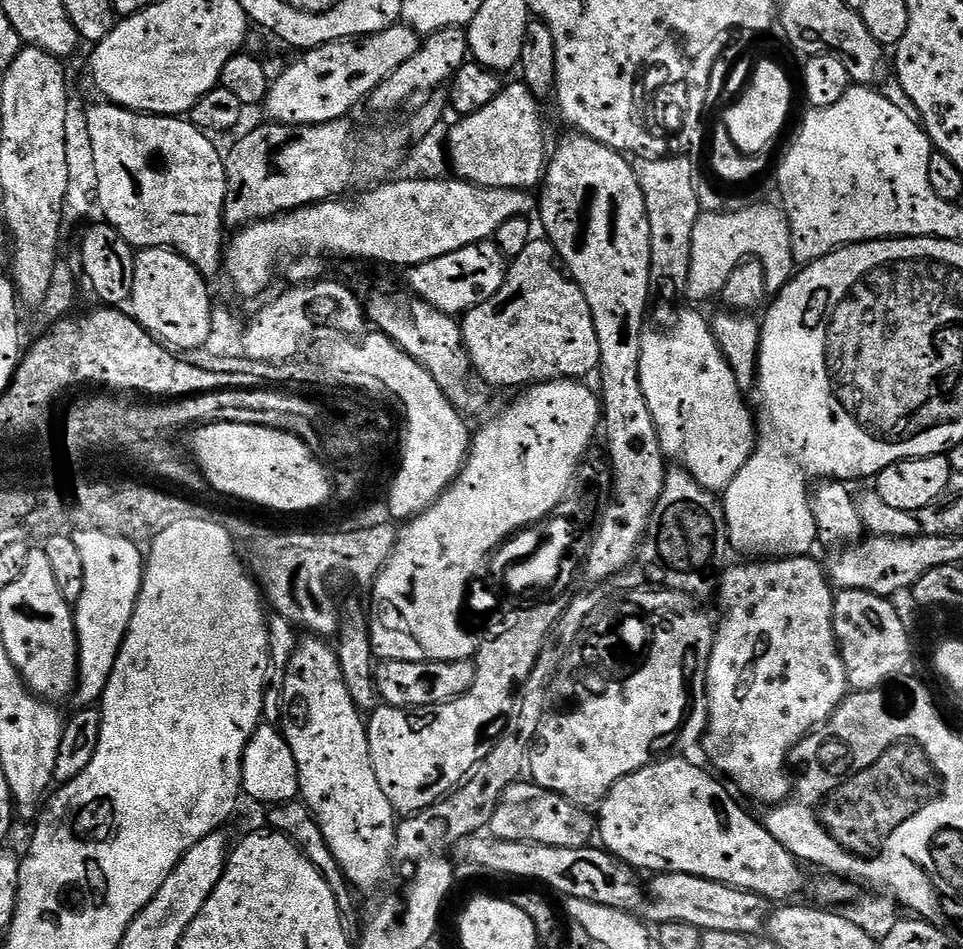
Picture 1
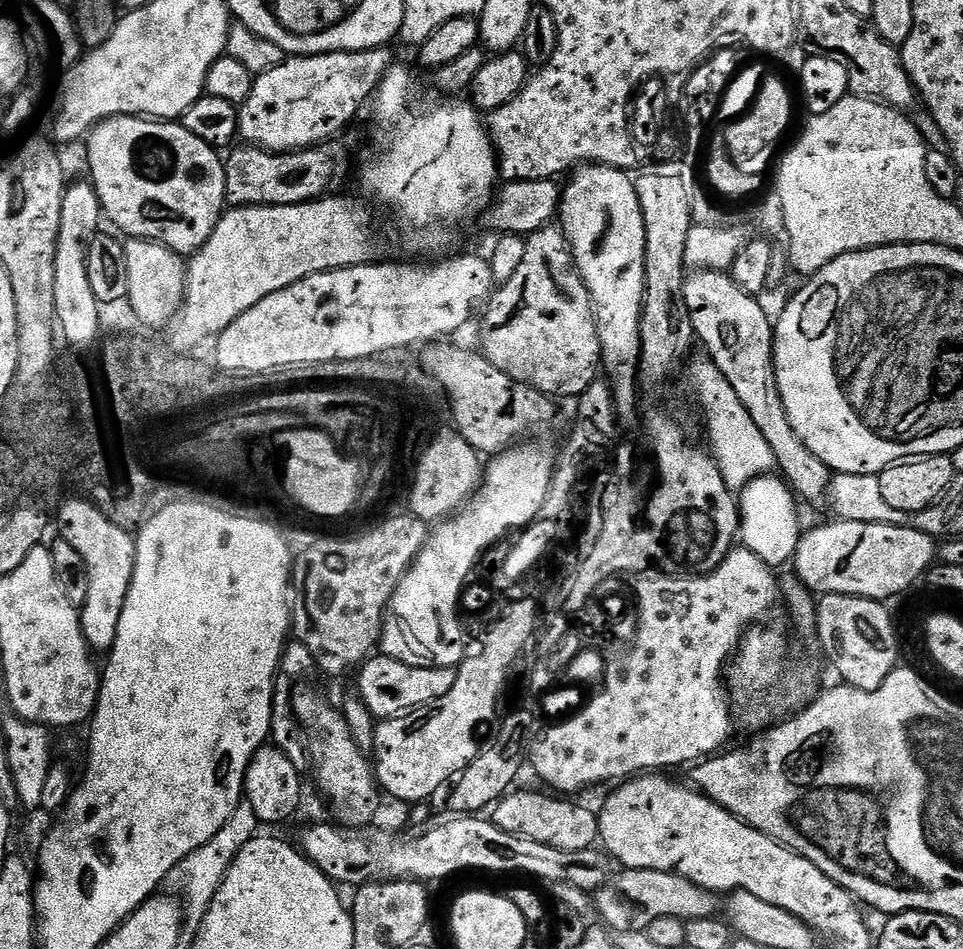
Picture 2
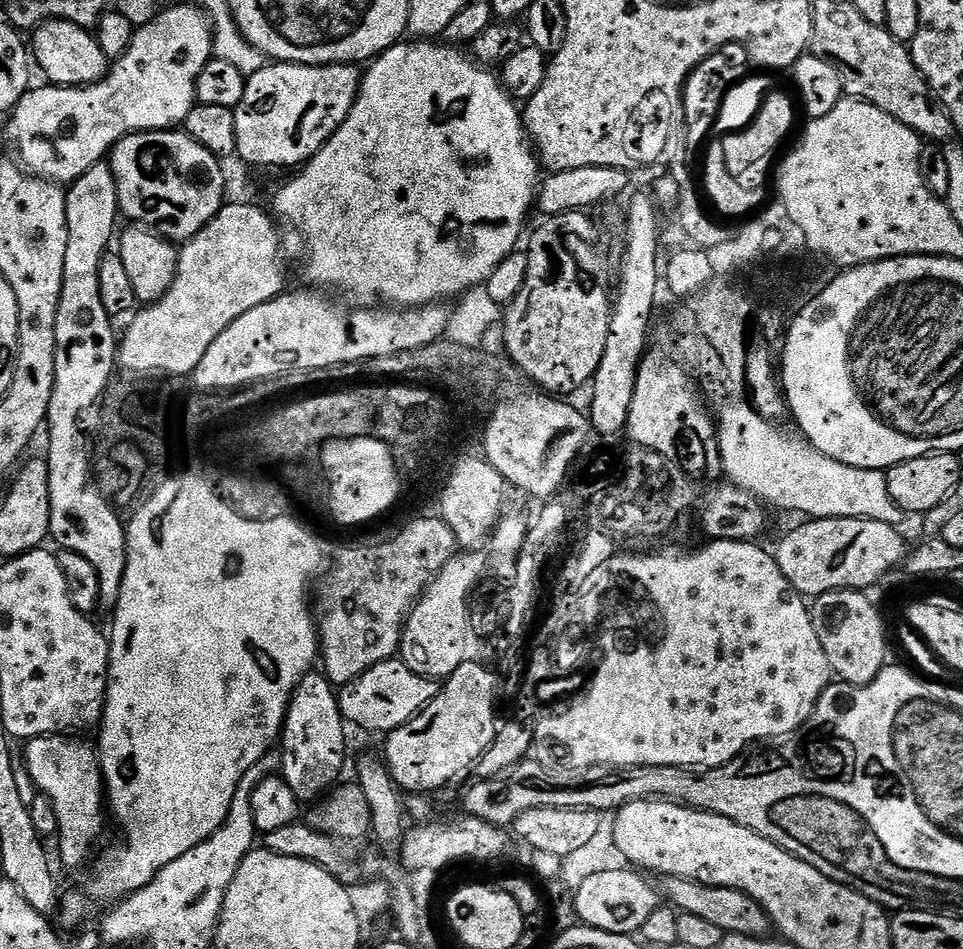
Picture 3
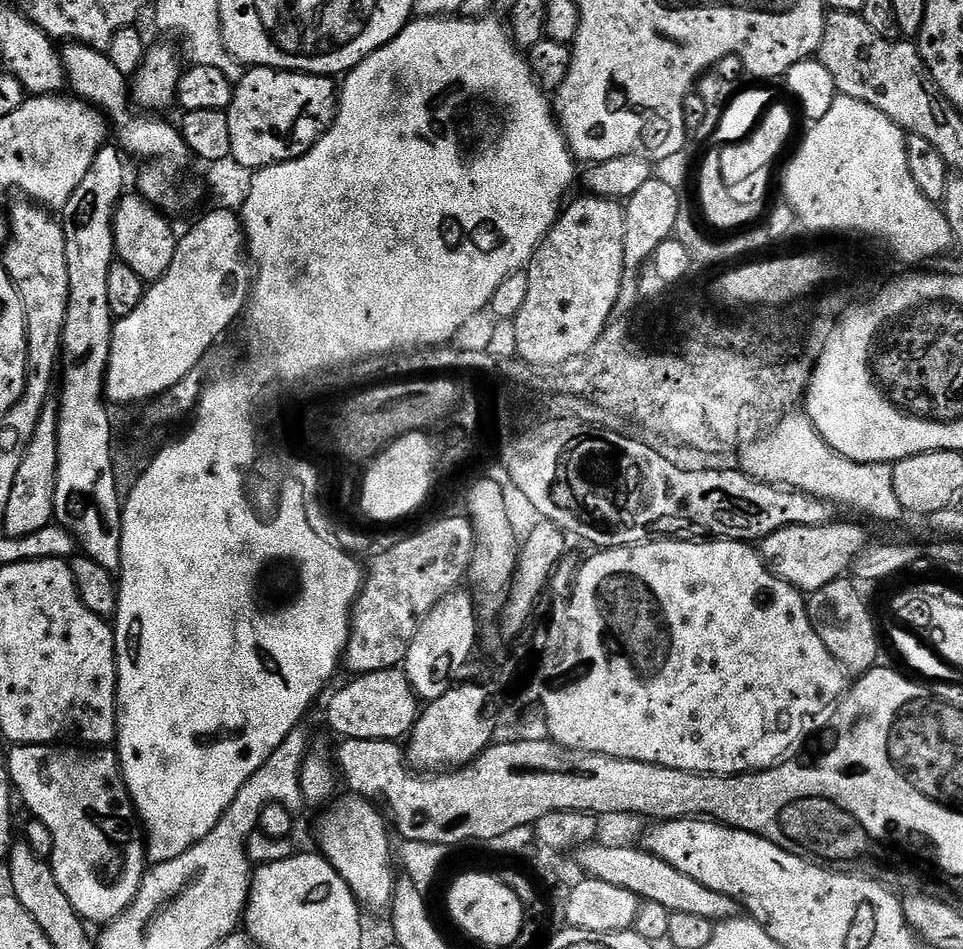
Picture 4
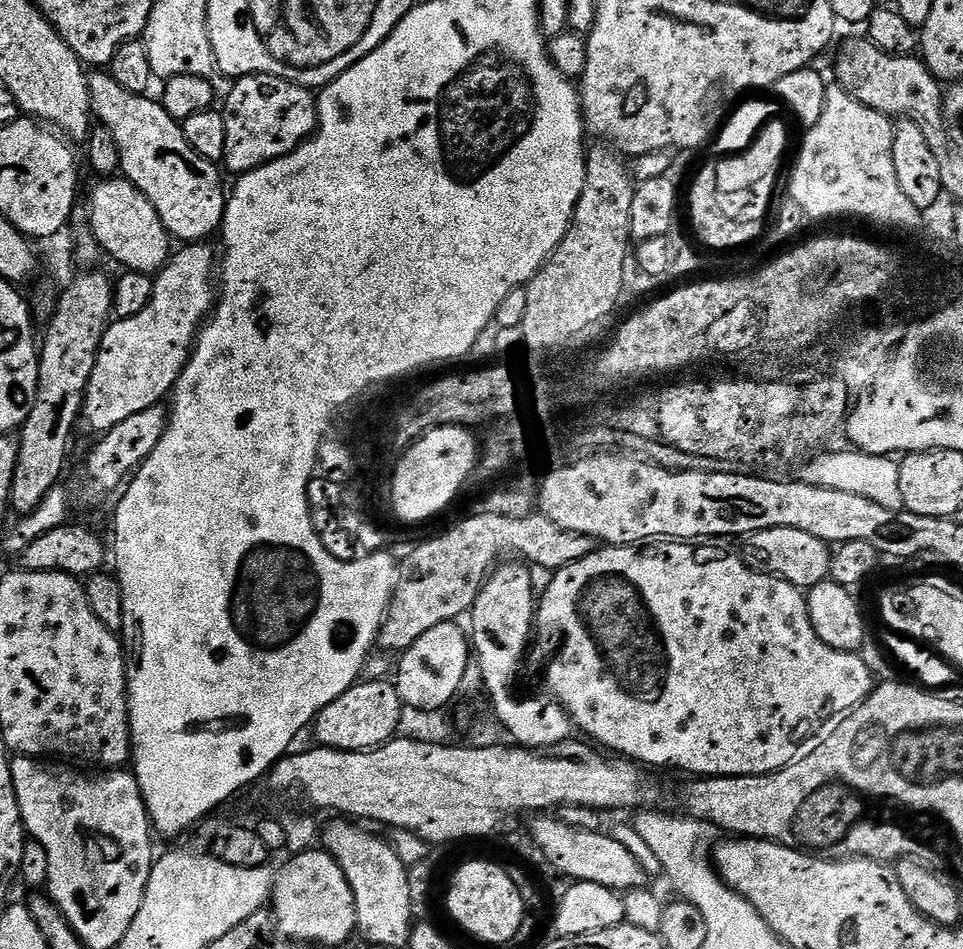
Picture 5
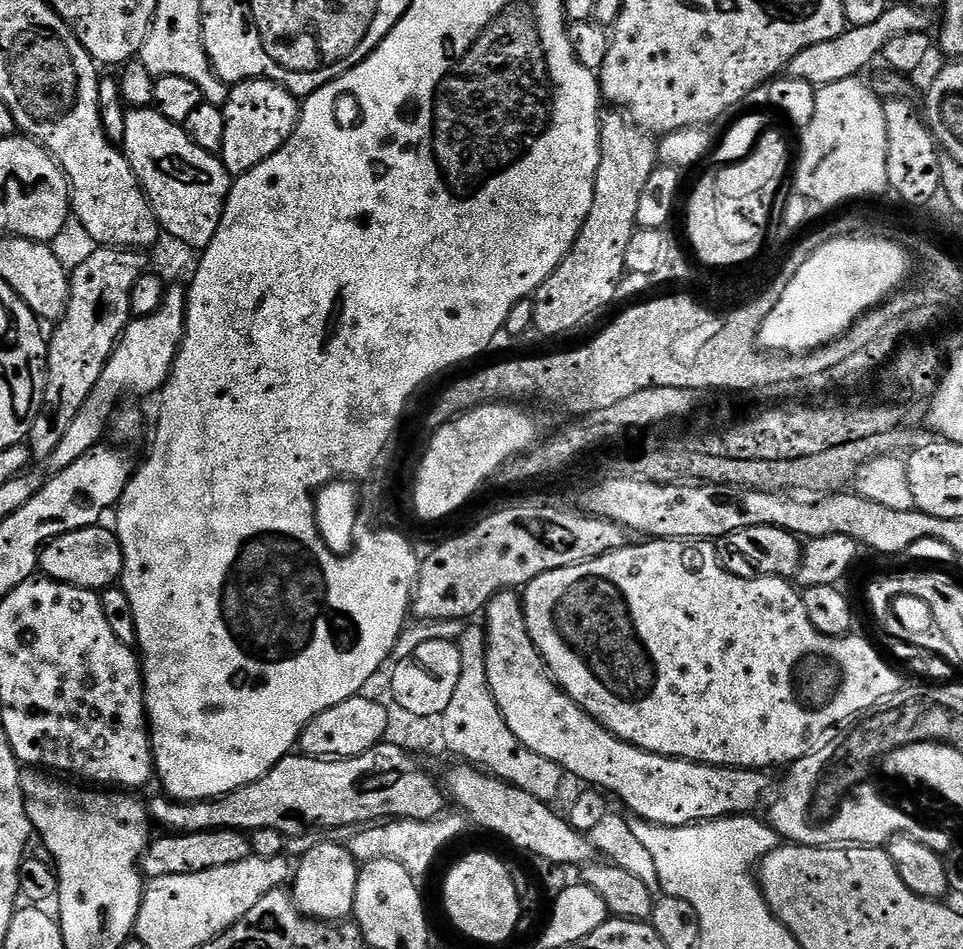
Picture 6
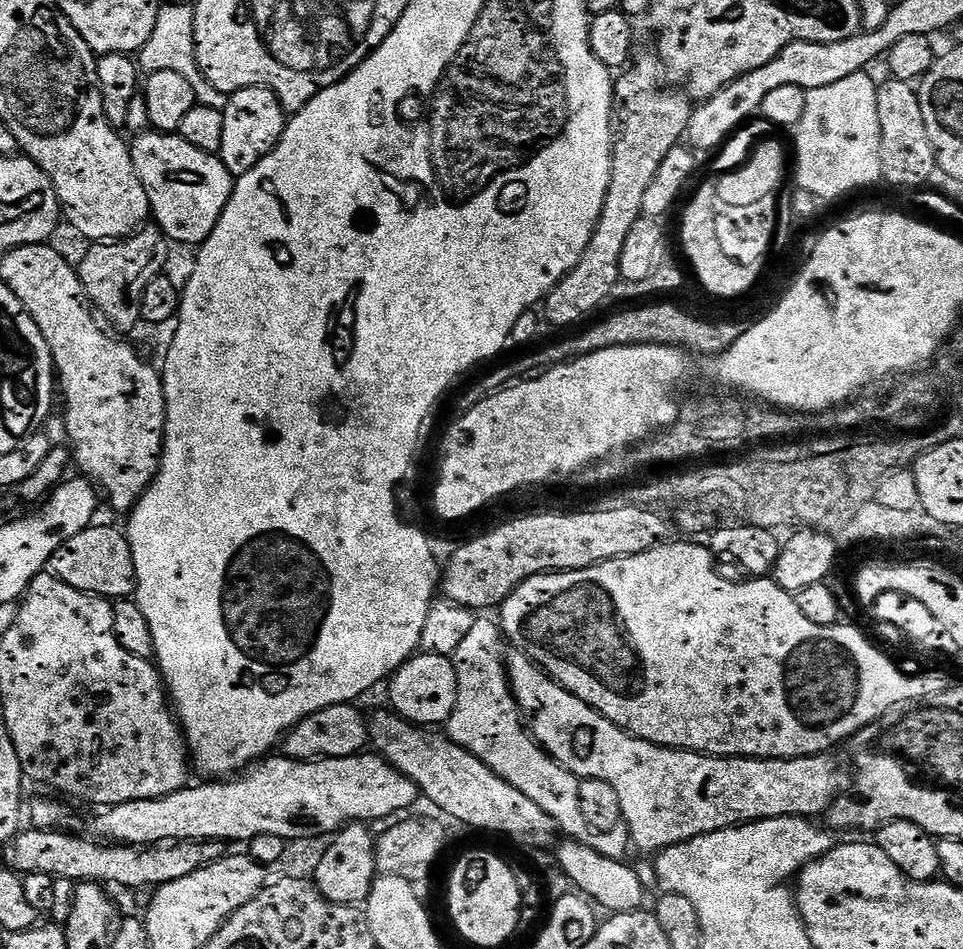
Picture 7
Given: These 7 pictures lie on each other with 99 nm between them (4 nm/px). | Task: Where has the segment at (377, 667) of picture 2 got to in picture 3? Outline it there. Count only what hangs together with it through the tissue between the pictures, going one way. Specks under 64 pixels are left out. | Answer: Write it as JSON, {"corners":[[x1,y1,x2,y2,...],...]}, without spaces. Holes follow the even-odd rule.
{"corners":[[393,658,343,685,338,695,340,709,349,725,357,724,368,732,387,734,413,720,440,690,441,685,435,679,418,674,403,659]]}

